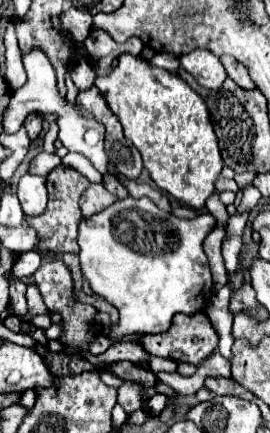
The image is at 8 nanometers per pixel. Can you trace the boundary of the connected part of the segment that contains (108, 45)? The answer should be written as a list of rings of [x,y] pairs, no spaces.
[[[92,29],[90,35],[88,35],[88,39],[84,41],[84,45],[86,45],[88,57],[100,69],[110,69],[112,61],[118,55],[122,55],[122,53],[134,51],[136,55],[140,55],[140,51],[142,51],[142,41],[140,39],[130,37],[124,43],[116,43],[106,31],[100,31],[100,29]]]

